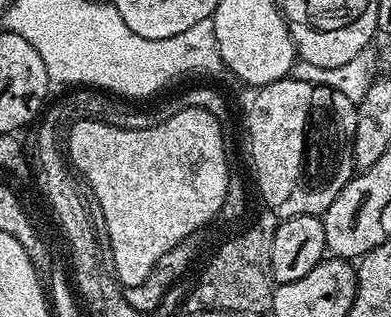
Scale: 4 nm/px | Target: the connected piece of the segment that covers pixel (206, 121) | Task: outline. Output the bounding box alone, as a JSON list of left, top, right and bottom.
[68,108,230,288]

